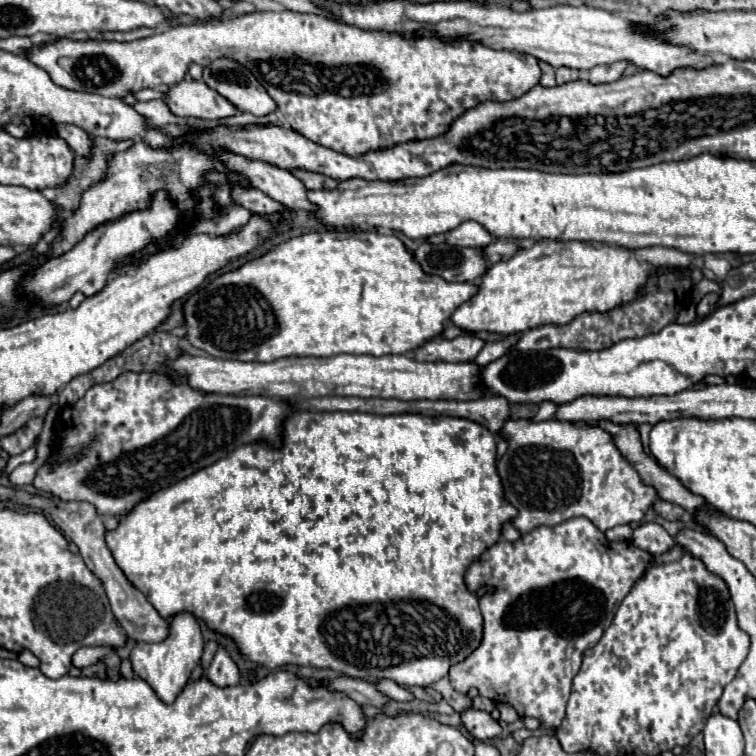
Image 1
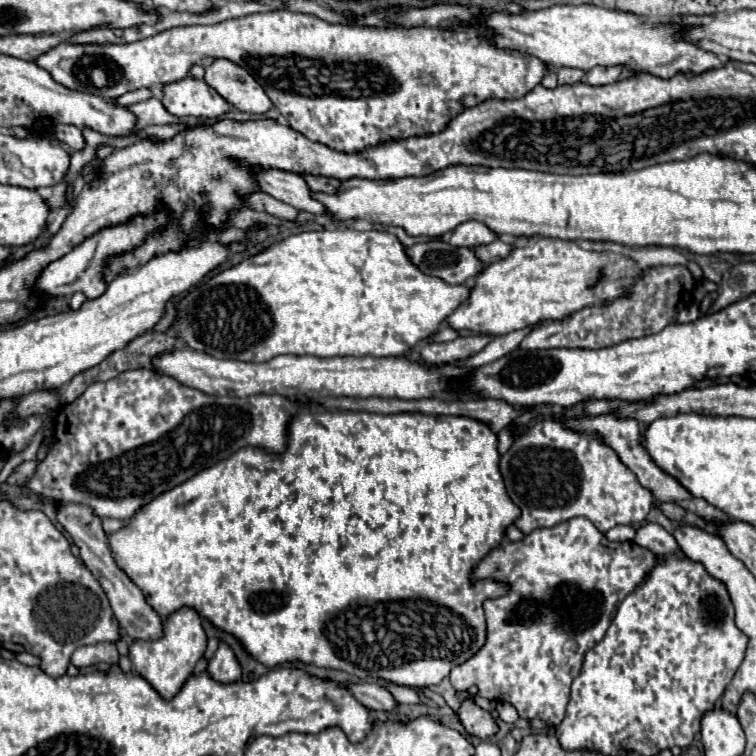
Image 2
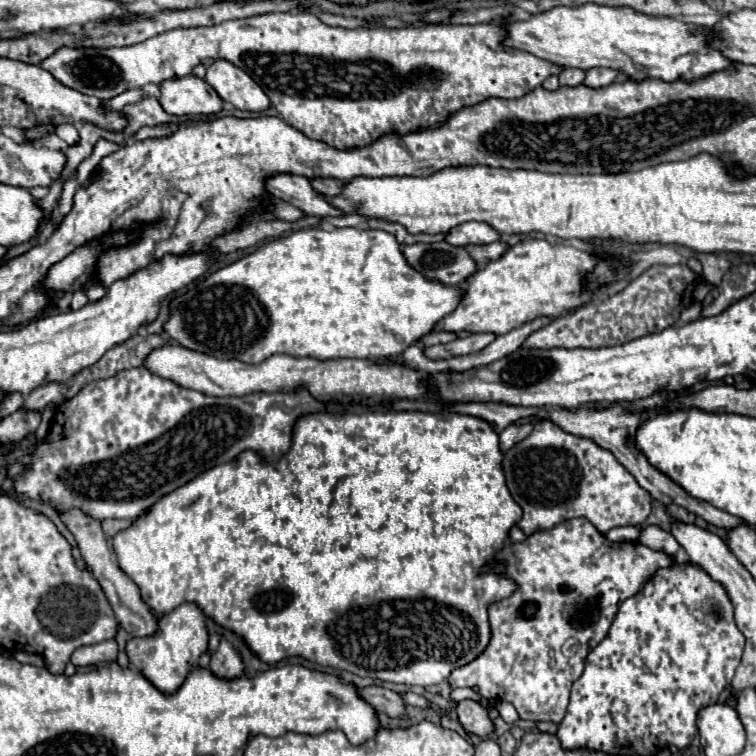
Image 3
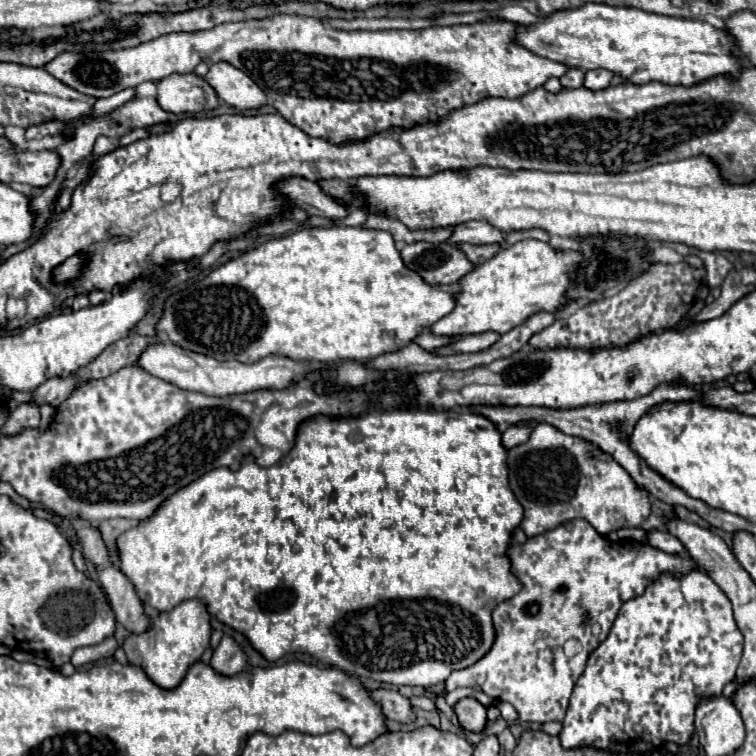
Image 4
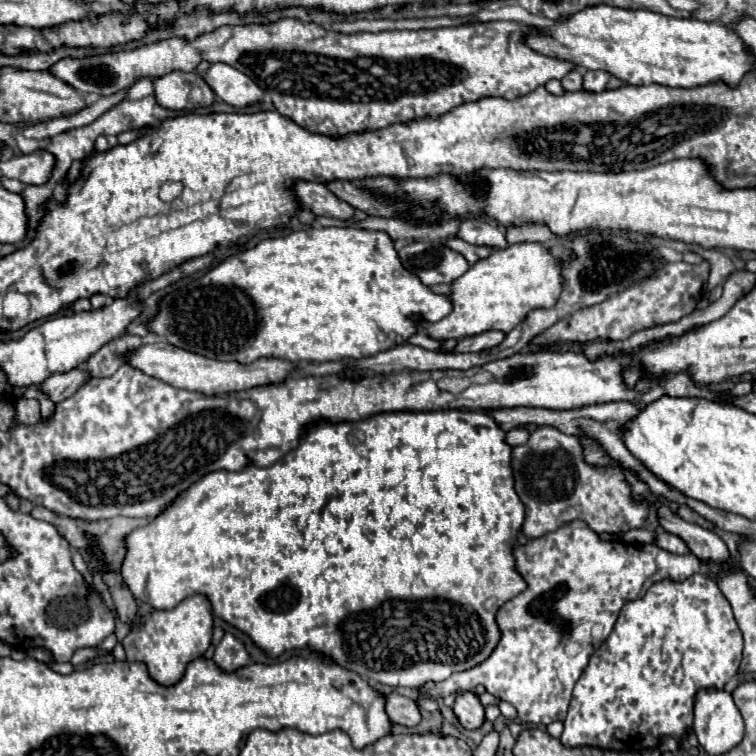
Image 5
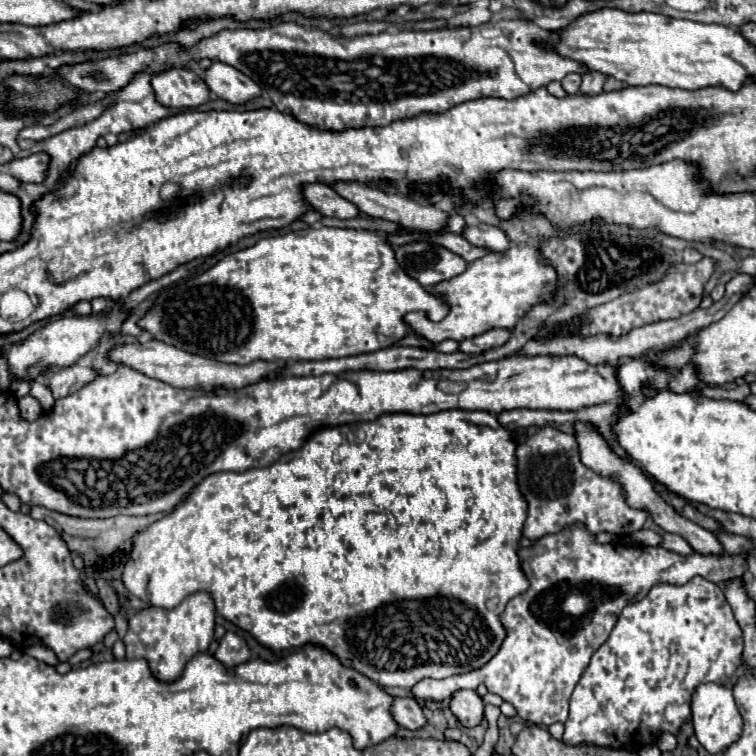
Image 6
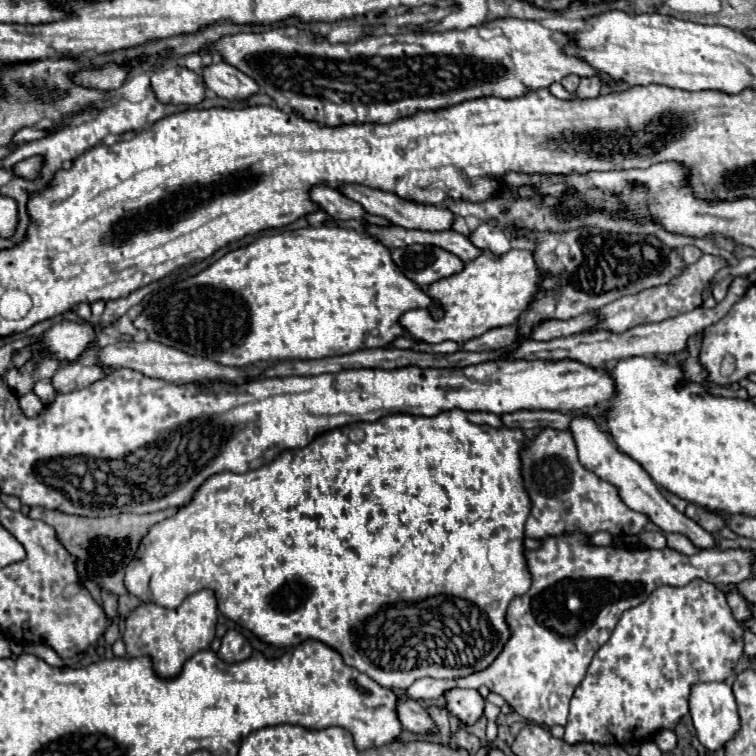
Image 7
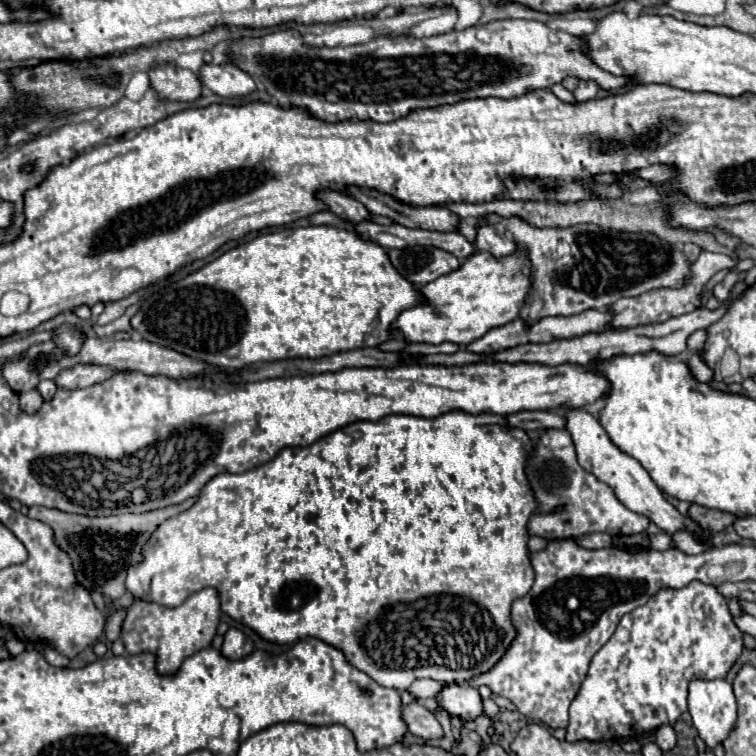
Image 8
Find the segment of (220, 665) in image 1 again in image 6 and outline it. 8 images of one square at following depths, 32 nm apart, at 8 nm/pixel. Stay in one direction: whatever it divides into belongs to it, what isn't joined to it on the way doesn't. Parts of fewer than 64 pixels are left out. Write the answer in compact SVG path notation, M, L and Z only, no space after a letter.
M226 632L224 638L220 640L220 646L214 654L224 666L232 668L236 664L248 662L250 660L250 648L246 644L246 640L242 636L238 636L236 632Z

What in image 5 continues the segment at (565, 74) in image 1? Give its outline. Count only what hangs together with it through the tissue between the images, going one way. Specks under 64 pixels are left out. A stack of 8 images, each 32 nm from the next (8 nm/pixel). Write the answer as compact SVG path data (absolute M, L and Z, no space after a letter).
M572 70L562 78L562 86L566 92L578 92L582 88L582 72Z

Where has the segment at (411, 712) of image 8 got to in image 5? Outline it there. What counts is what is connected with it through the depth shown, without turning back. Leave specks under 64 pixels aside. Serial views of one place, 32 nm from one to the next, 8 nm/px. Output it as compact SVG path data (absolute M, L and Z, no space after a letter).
M388 694L386 712L392 722L414 728L420 722L420 710L418 704L412 698L404 698L400 694Z

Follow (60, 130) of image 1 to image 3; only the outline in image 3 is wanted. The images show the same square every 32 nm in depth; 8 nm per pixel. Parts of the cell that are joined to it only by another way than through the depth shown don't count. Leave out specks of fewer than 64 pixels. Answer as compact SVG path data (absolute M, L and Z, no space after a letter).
M62 124L56 126L56 134L66 140L66 144L76 144L78 142L78 130L74 124Z

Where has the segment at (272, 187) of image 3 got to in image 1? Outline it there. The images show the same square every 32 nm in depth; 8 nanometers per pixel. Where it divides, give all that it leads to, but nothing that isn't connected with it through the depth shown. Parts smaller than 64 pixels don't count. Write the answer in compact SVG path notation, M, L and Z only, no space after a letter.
M220 152L220 160L224 160L228 168L244 174L254 188L262 190L264 194L282 202L284 206L292 210L316 212L316 204L312 204L306 196L308 190L304 188L304 184L300 184L300 180L296 180L296 176L292 176L292 172L264 162L246 160L230 152Z

